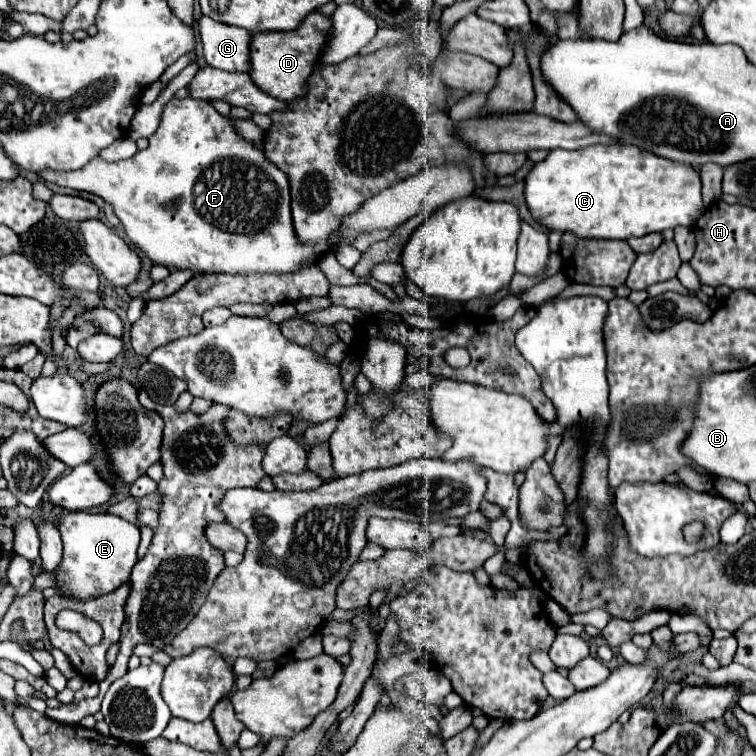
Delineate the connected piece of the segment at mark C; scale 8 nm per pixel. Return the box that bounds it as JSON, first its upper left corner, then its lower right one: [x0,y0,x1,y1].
[524,145,704,239]

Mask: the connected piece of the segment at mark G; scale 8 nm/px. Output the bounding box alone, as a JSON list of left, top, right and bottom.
[198,17,252,73]

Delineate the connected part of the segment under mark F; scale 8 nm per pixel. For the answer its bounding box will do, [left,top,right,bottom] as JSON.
[40,97,312,273]

